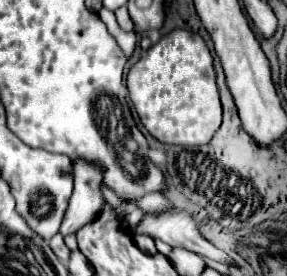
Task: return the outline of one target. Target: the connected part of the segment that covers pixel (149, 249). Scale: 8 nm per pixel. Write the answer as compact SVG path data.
M136 234L136 236L134 236L134 242L136 242L136 246L138 246L142 252L146 252L146 254L154 254L154 252L156 252L156 244L154 244L154 240L152 240L150 236Z

